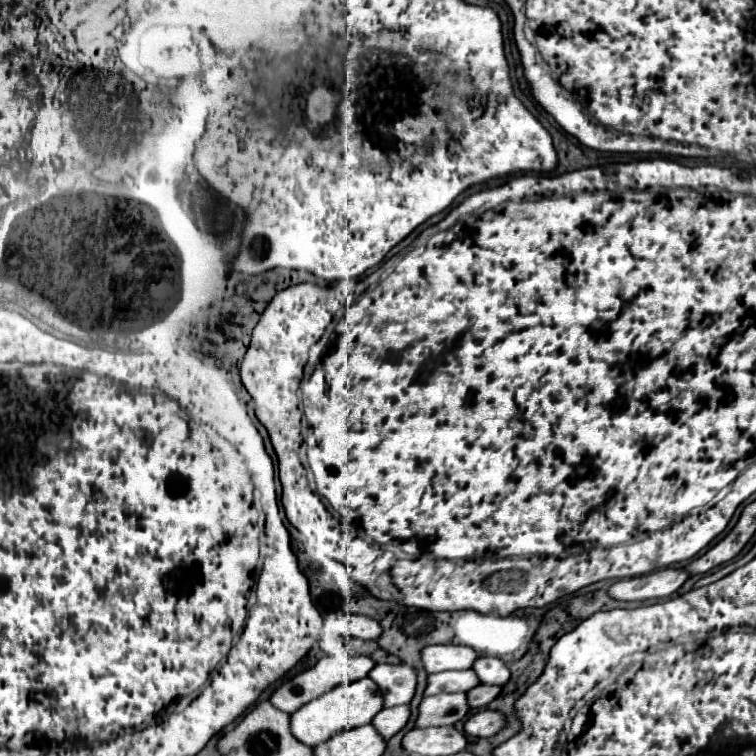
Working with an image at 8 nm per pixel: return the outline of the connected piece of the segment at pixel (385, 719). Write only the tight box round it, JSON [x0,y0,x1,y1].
[373,705,409,741]

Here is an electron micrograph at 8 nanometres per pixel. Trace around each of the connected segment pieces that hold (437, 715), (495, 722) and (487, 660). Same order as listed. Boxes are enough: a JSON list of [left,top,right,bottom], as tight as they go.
[[415,693,469,727],[465,709,503,737],[471,657,509,685]]

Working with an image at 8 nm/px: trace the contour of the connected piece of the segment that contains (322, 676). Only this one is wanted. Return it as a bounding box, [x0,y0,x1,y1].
[269,655,375,713]

